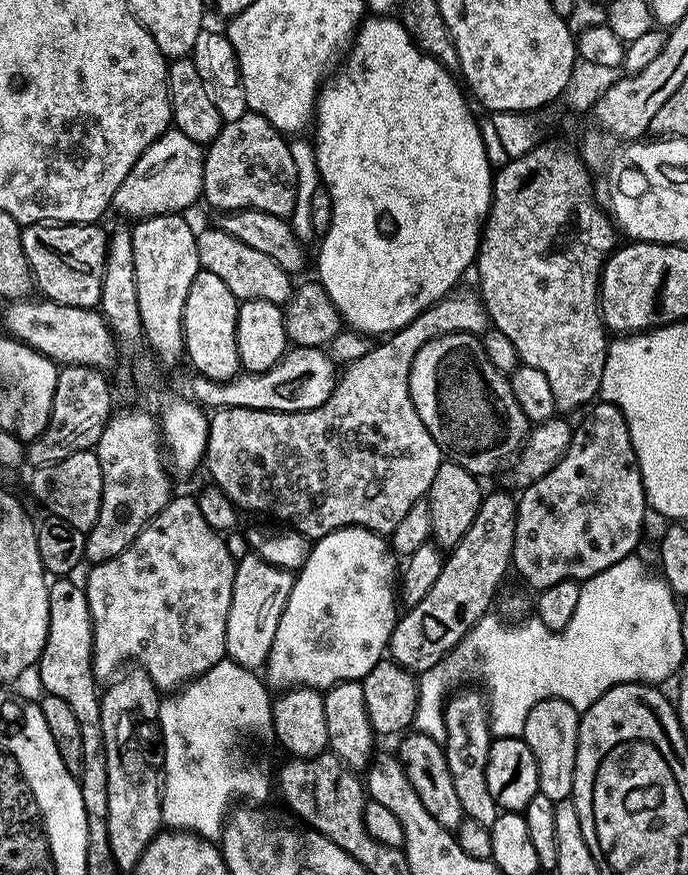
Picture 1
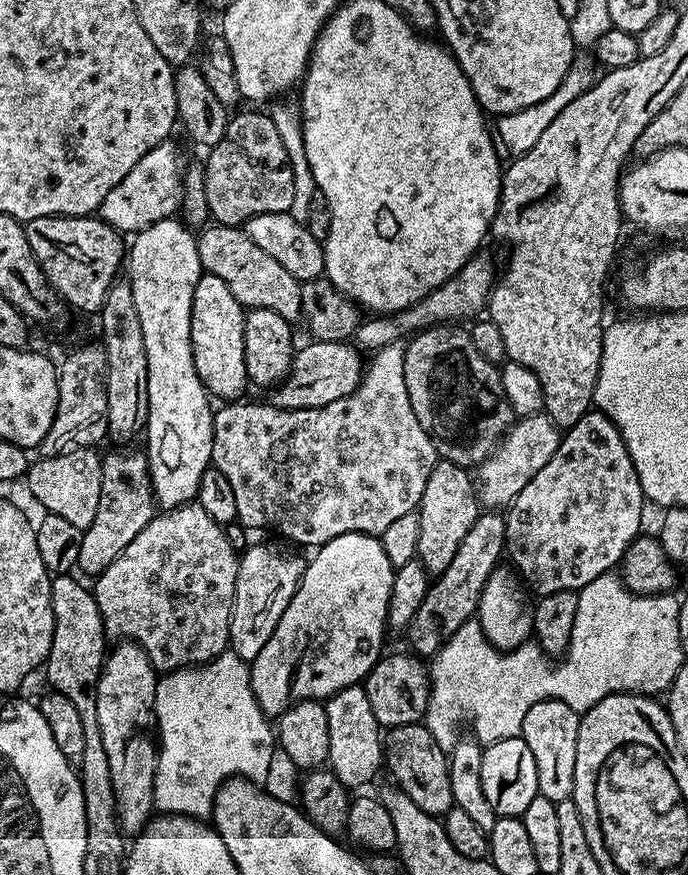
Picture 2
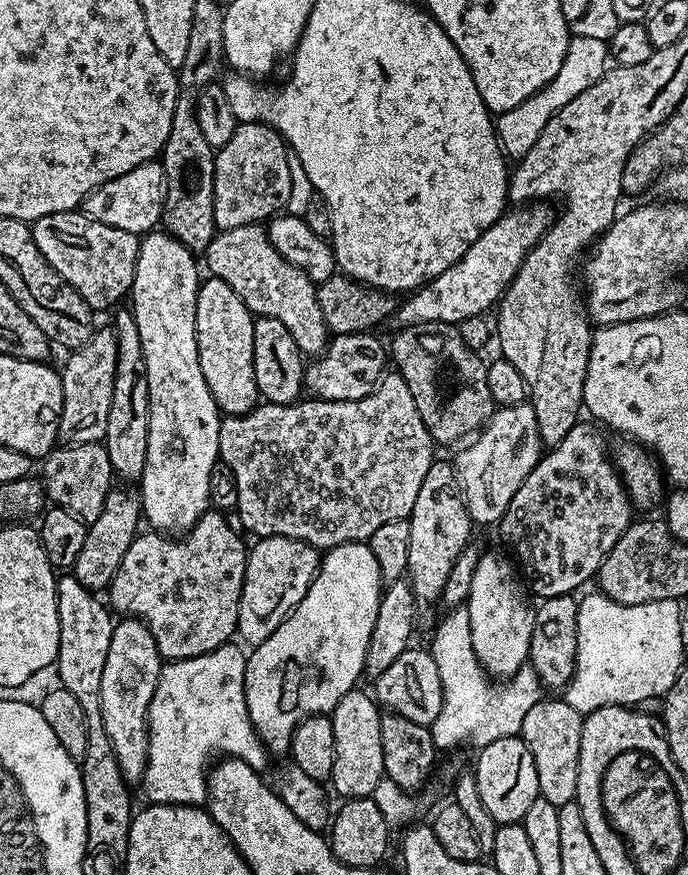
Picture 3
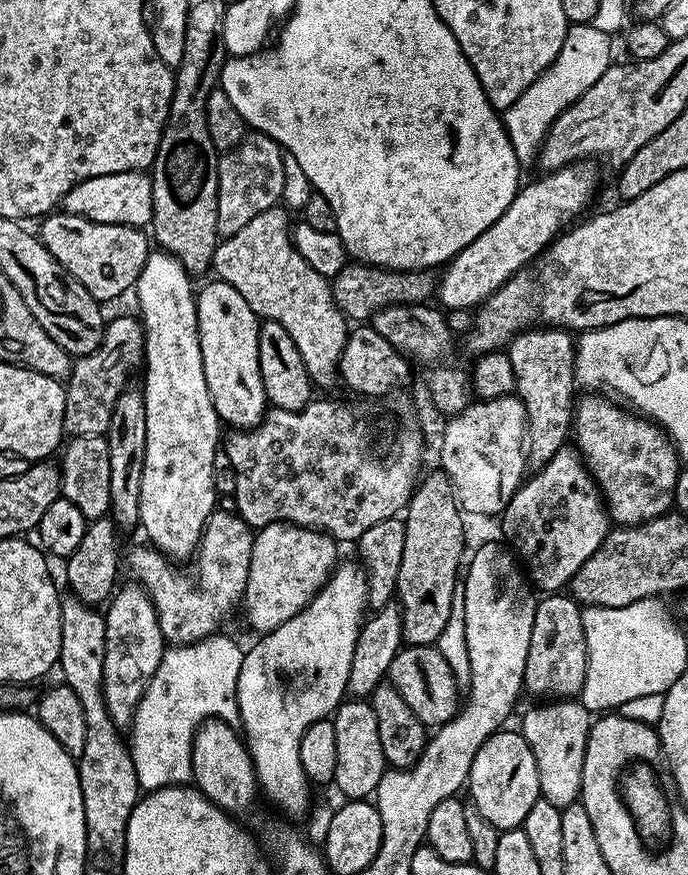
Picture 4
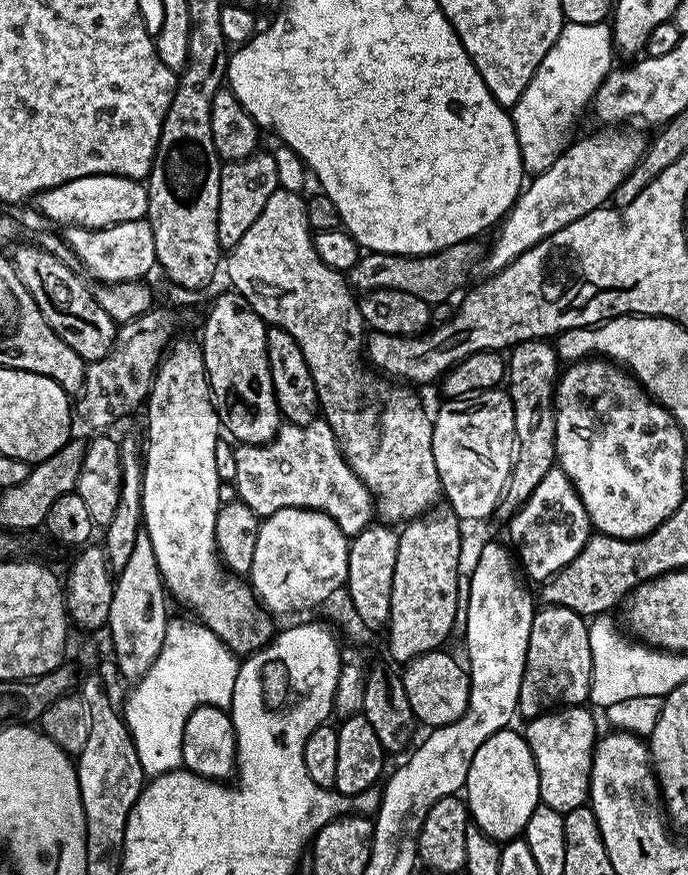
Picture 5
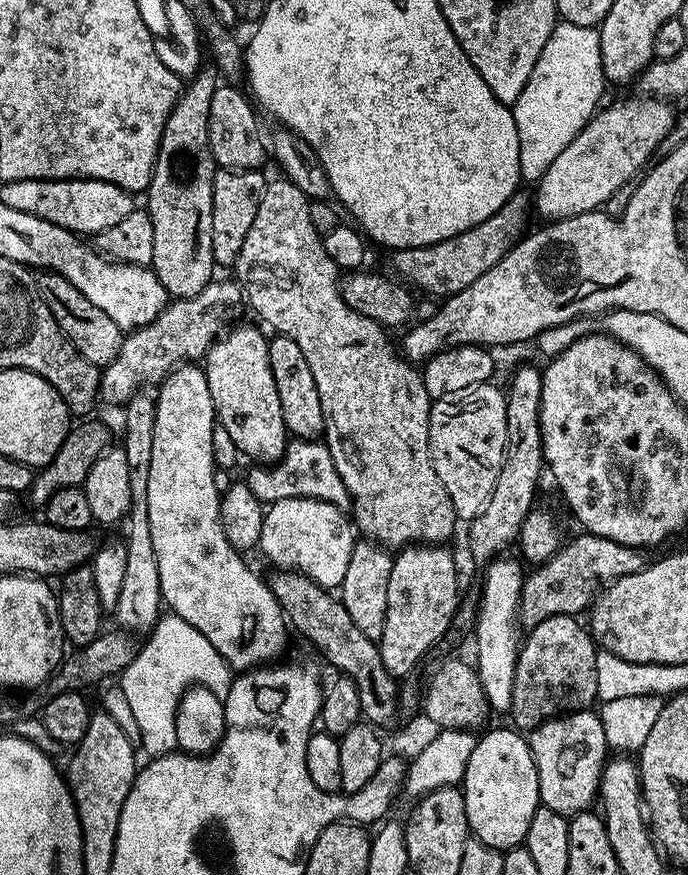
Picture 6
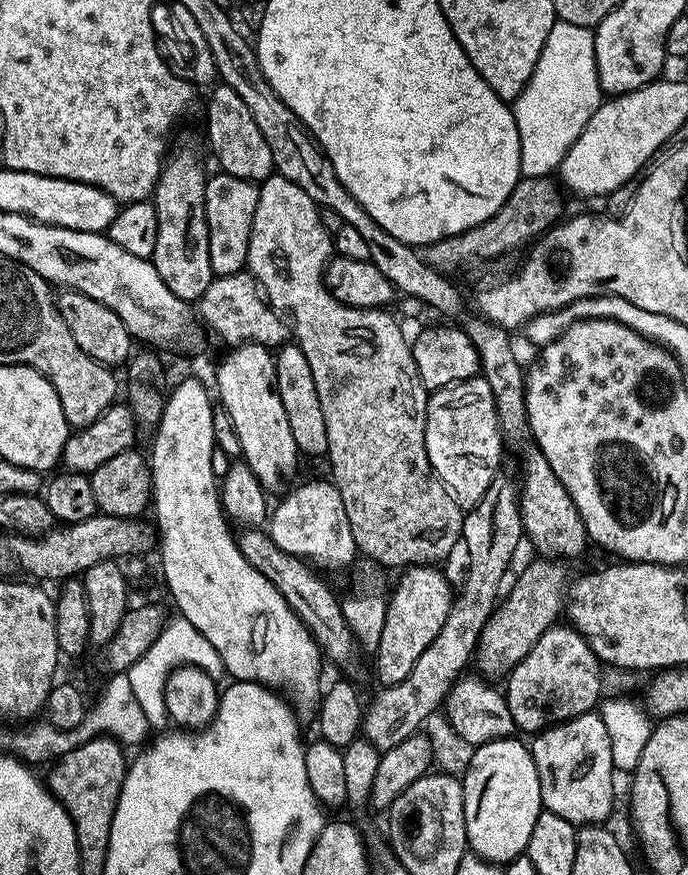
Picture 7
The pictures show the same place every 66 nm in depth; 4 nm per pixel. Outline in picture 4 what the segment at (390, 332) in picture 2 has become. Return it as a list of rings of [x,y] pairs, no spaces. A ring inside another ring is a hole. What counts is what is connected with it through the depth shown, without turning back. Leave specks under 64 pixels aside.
[[[573,162],[549,171],[533,184],[525,183],[514,202],[506,206],[502,218],[448,261],[443,269],[444,277],[441,275],[438,280],[439,307],[444,310],[475,309],[491,298],[512,275],[529,267],[591,202],[596,192],[596,172],[590,165],[588,162]]]

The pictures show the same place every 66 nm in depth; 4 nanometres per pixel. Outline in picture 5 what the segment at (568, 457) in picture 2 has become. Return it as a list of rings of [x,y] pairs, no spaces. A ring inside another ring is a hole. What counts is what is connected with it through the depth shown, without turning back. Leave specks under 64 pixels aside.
[[[554,467],[522,507],[507,521],[508,536],[512,539],[511,551],[523,575],[529,581],[543,582],[554,574],[558,574],[586,546],[589,536],[593,535],[592,519],[586,514],[586,506],[582,506],[582,498],[570,478],[561,468]]]

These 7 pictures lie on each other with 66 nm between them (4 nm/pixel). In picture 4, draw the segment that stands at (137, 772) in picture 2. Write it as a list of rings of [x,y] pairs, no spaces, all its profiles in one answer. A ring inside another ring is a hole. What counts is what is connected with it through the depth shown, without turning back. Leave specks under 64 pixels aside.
[[[128,582],[107,601],[104,612],[106,622],[106,658],[104,659],[104,705],[116,727],[124,730],[131,725],[138,702],[158,670],[166,651],[166,641],[158,626],[154,602],[138,584]]]

